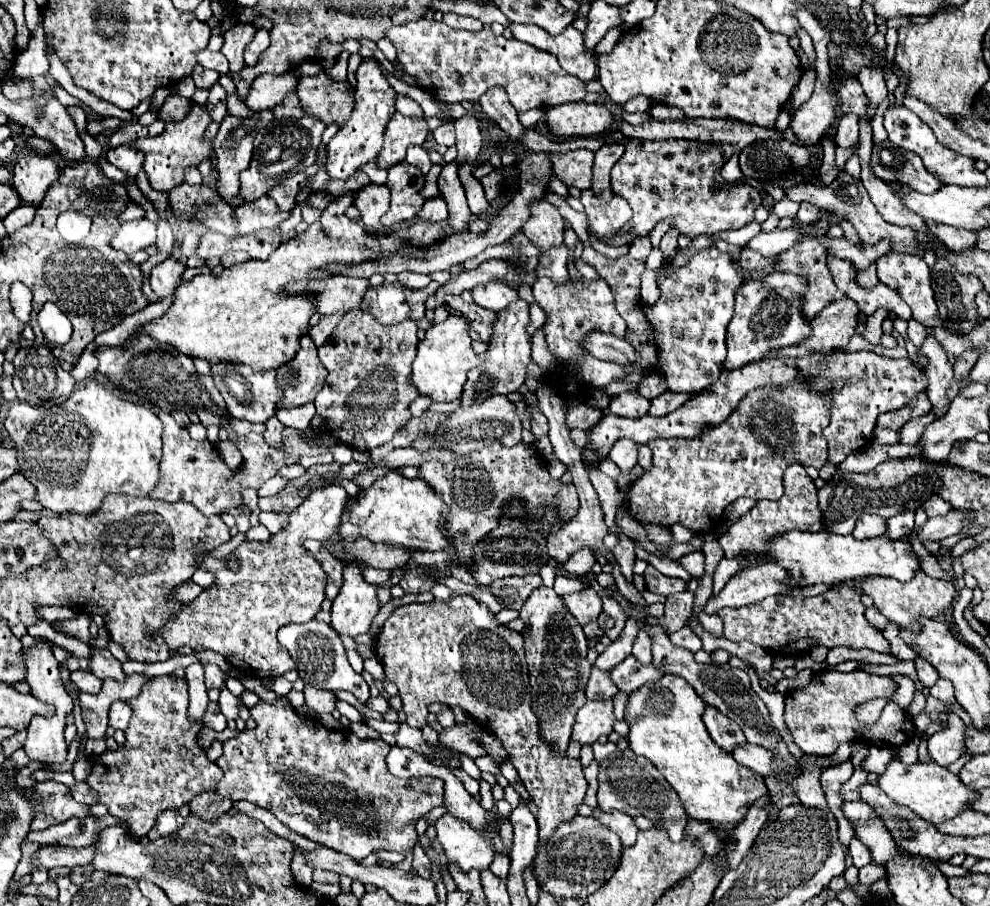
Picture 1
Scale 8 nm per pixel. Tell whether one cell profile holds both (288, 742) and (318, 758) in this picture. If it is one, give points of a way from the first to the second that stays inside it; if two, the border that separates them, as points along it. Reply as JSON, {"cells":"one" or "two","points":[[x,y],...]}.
{"cells":"one","points":[[302,764],[320,768]]}

